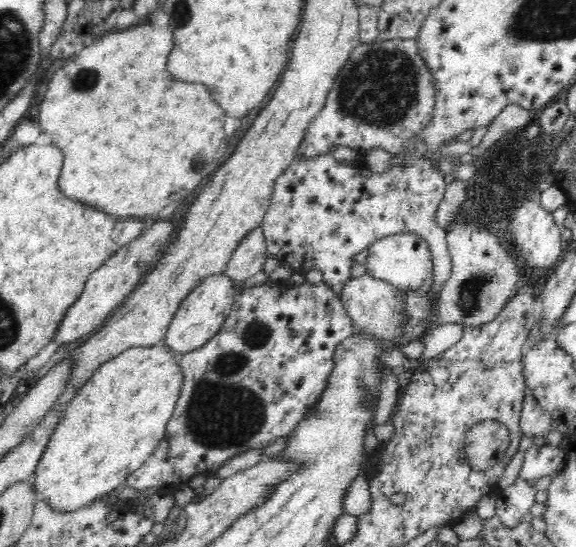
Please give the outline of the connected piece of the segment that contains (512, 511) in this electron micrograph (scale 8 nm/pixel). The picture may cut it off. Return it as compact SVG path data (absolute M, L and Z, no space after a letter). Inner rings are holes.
M518 479L502 489L495 499L495 513L499 521L509 529L515 529L522 517L535 503L536 490L532 483Z

